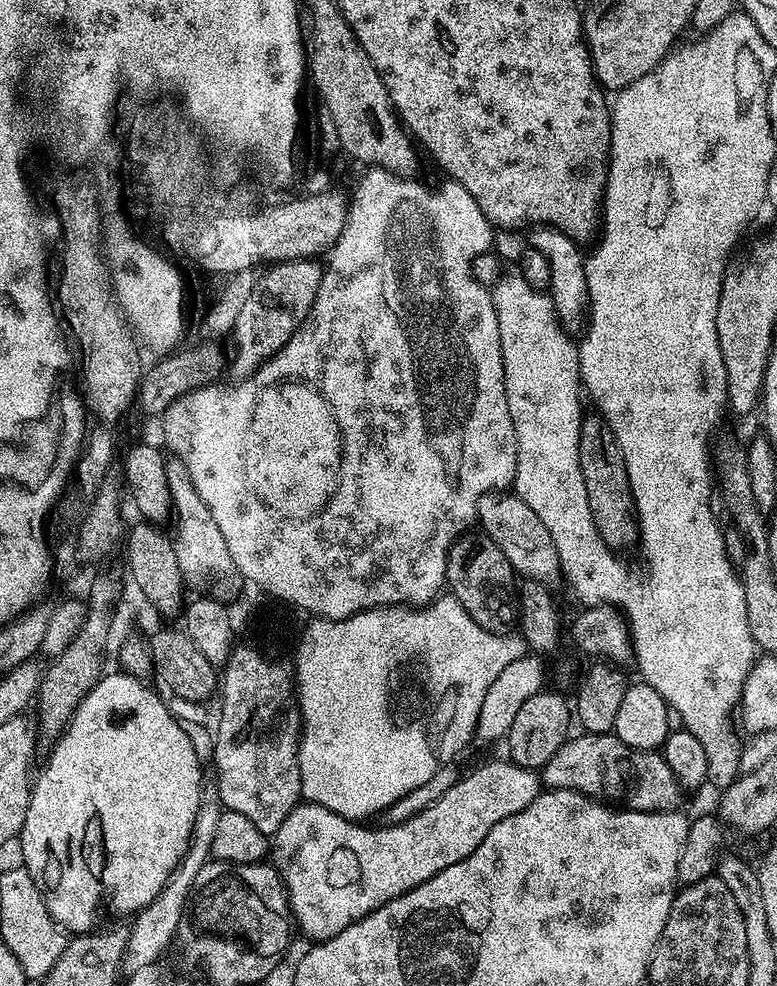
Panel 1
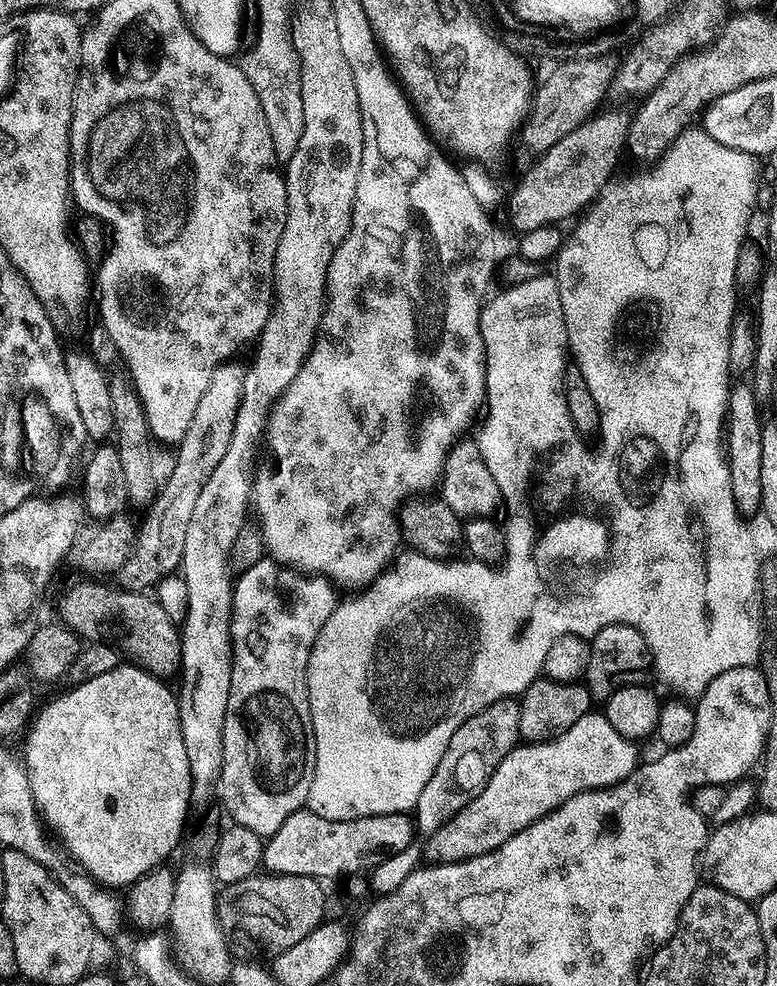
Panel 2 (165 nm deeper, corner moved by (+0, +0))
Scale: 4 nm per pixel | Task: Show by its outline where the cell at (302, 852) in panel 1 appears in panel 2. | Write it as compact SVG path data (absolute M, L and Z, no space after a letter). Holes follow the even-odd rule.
M589 710L585 716L578 718L578 722L574 722L574 726L566 730L566 734L557 736L555 740L521 743L510 754L506 754L506 758L502 758L484 789L474 799L429 835L432 837L429 838L424 852L432 864L457 864L486 854L502 846L502 842L514 838L514 834L526 830L526 826L530 826L538 818L562 806L562 802L566 802L574 794L588 792L592 788L610 788L626 779L638 766L636 748L633 741L618 734L618 730L614 730L607 718L596 710Z

